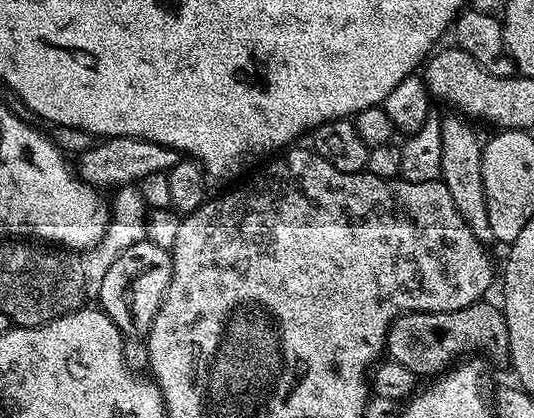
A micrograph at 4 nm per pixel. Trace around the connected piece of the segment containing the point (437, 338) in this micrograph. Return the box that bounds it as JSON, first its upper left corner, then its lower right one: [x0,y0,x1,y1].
[386,300,511,378]

